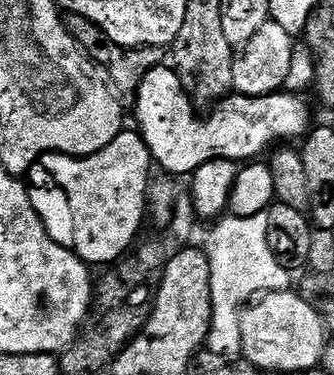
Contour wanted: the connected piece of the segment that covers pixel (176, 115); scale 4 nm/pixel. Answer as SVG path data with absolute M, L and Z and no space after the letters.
M166 64L150 69L139 84L134 98L138 132L149 147L151 160L167 173L196 173L205 163L225 159L251 163L280 143L302 138L312 128L311 109L298 93L280 91L264 97L228 95L210 110L202 121L185 91L178 73Z

